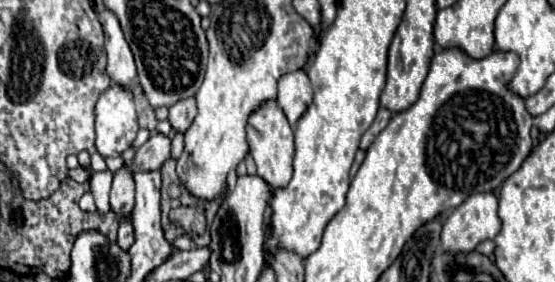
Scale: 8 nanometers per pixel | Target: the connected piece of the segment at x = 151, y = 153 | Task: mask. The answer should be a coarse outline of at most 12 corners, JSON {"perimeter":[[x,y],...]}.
{"perimeter":[[165,135],[135,149],[131,173],[157,171],[167,161],[171,141]]}

